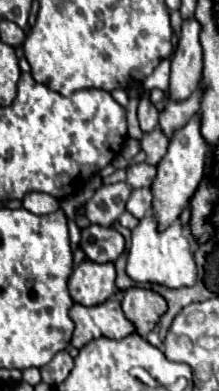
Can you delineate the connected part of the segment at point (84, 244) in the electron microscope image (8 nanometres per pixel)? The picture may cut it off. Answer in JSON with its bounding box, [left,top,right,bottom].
[80,223,124,263]

